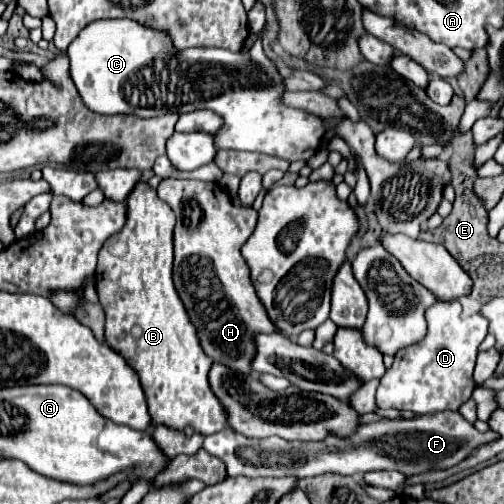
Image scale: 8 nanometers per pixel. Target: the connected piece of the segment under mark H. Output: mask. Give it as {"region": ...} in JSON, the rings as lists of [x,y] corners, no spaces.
{"region":[[[163,179],[157,195],[177,215],[173,283],[197,329],[201,349],[213,363],[249,375],[257,353],[255,337],[259,333],[279,333],[257,297],[249,265],[239,251],[255,229],[257,211],[253,207],[235,207],[219,183]]]}

